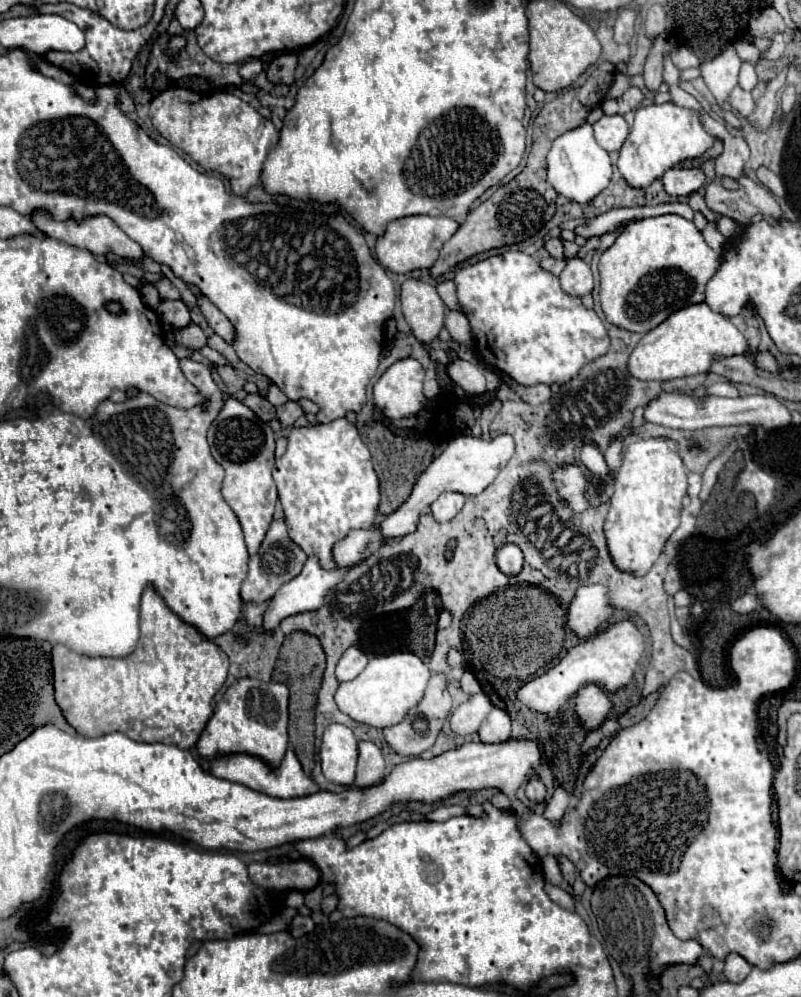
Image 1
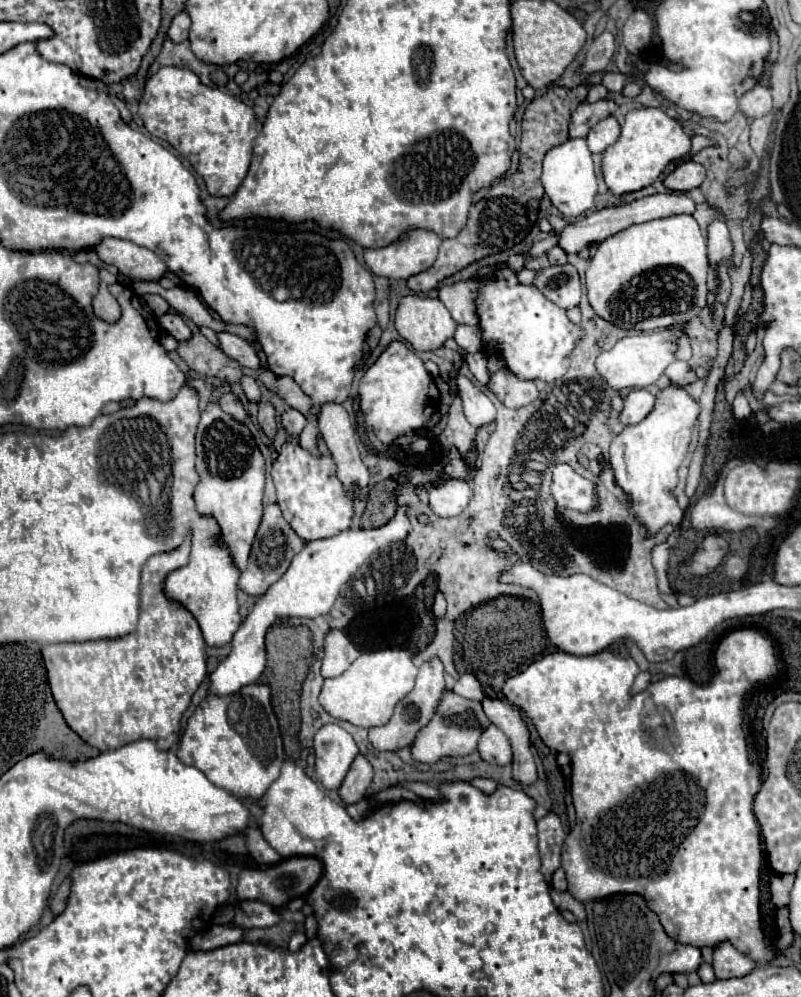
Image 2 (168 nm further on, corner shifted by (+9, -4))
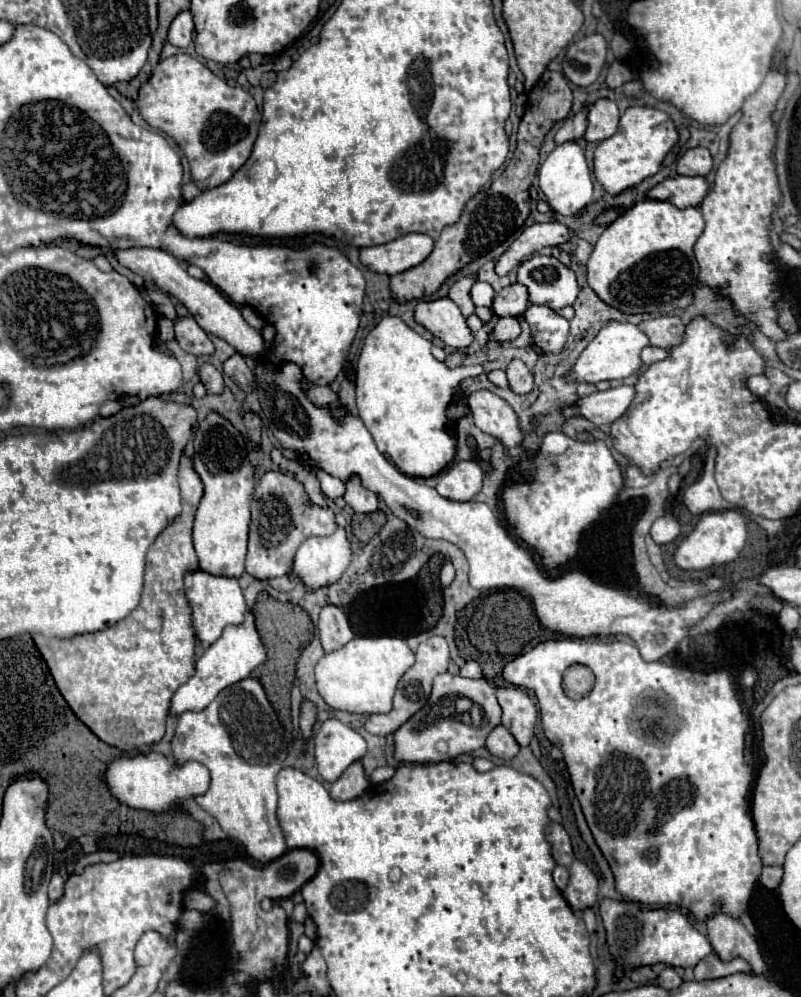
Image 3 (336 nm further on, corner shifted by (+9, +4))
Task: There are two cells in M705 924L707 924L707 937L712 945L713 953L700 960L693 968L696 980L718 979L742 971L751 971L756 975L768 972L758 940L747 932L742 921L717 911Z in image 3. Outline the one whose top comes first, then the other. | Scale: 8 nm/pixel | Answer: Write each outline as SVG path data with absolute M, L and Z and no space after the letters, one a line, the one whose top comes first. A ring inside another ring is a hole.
M717 911L705 924L713 953L716 953L722 962L742 958L748 962L753 974L768 972L758 940L747 932L742 921Z
M711 953L703 960L700 960L693 969L695 979L698 981L731 976L736 972L751 971L748 962L742 958L722 962L716 953Z

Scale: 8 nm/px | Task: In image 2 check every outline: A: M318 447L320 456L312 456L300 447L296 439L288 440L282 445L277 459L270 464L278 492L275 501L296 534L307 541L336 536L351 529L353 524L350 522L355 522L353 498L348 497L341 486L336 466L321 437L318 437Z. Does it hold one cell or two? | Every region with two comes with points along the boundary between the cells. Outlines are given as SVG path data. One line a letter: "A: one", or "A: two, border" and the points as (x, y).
A: one

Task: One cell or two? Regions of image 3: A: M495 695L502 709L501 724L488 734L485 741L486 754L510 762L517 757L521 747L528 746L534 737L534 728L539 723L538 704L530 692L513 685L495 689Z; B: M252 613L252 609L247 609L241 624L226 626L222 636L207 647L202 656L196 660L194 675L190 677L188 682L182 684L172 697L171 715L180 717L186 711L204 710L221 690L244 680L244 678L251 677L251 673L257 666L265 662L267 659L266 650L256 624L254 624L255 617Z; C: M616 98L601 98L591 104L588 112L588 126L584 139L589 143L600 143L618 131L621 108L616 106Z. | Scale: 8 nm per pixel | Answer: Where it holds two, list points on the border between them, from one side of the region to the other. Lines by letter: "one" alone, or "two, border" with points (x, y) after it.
A: two, border (501, 722), (511, 735), (520, 747)
B: one
C: one

